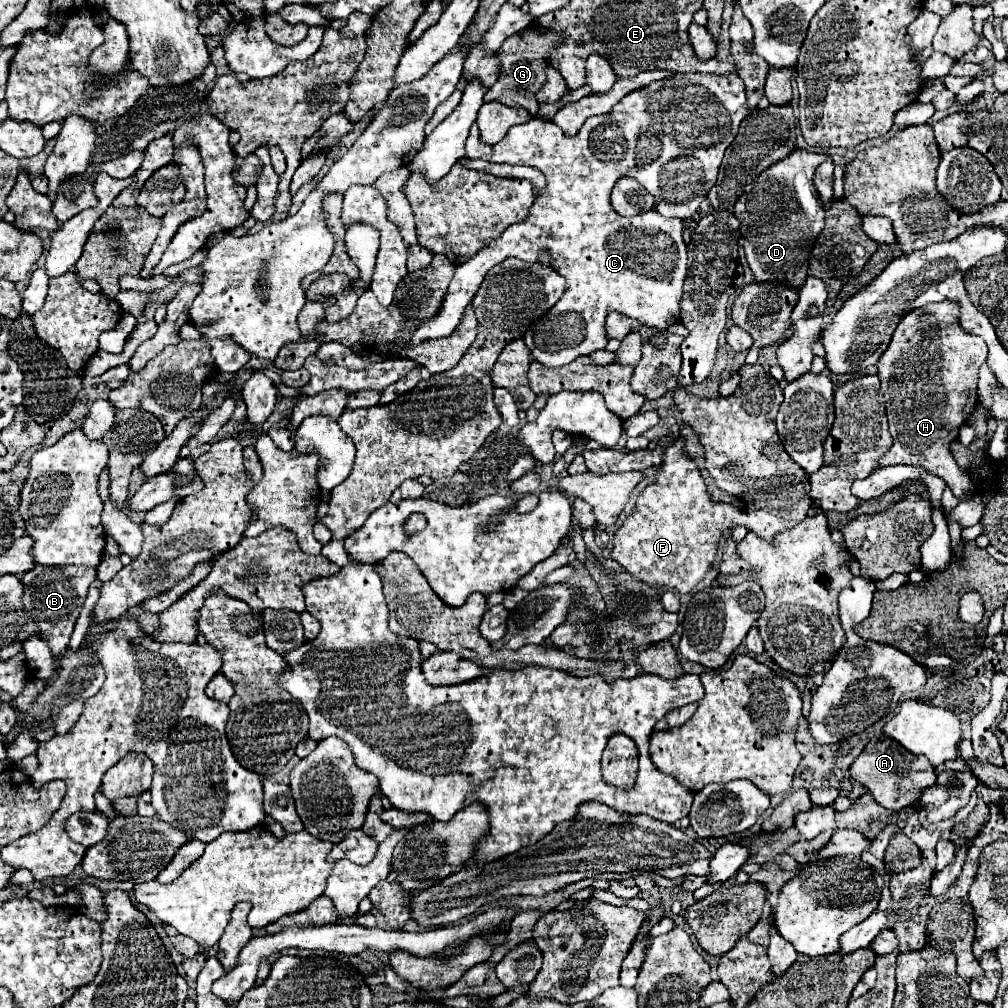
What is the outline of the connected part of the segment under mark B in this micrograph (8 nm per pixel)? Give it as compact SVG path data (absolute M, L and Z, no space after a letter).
M34 566L32 570L20 576L24 584L24 610L36 616L36 622L42 622L42 640L48 644L54 660L56 672L52 672L52 680L46 680L46 686L56 682L60 656L68 648L68 640L74 630L74 622L82 610L88 586L92 584L96 570L92 568L78 568L78 566Z

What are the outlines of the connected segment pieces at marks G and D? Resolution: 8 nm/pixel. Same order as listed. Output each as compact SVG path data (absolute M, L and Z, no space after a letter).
M530 24L530 28L526 28L524 32L516 32L508 36L502 48L496 52L496 58L500 62L498 82L492 88L488 88L488 92L484 94L484 102L496 100L506 106L522 106L532 116L536 116L538 114L536 92L544 86L544 80L546 80L546 66L548 66L546 56L554 52L560 44L562 42L556 32L546 28L536 28L536 24Z
M796 148L788 158L764 170L754 182L750 182L734 204L746 258L756 282L774 282L800 290L808 278L810 250L824 228L824 208L816 196L812 176L826 158L826 154Z

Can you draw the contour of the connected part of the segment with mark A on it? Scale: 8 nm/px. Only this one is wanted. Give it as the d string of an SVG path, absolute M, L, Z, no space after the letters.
M892 738L868 742L860 756L850 764L850 776L852 780L860 782L880 806L892 812L914 804L920 798L920 792L928 786L934 786L936 782L934 766L928 764L924 756L914 756L902 744L896 744L896 740Z

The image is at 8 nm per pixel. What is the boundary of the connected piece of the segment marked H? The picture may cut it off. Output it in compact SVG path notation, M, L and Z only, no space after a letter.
M952 300L930 303L916 312L908 312L896 326L896 332L892 334L892 340L886 348L886 352L878 360L878 378L880 378L880 390L886 402L886 416L890 422L890 434L894 438L892 448L880 458L880 466L890 464L912 464L922 466L928 472L940 476L952 492L966 500L972 496L972 480L958 468L954 462L948 446L958 436L958 428L968 420L970 412L978 404L978 370L986 362L988 348L980 336L972 332L964 332L960 328L960 308Z

